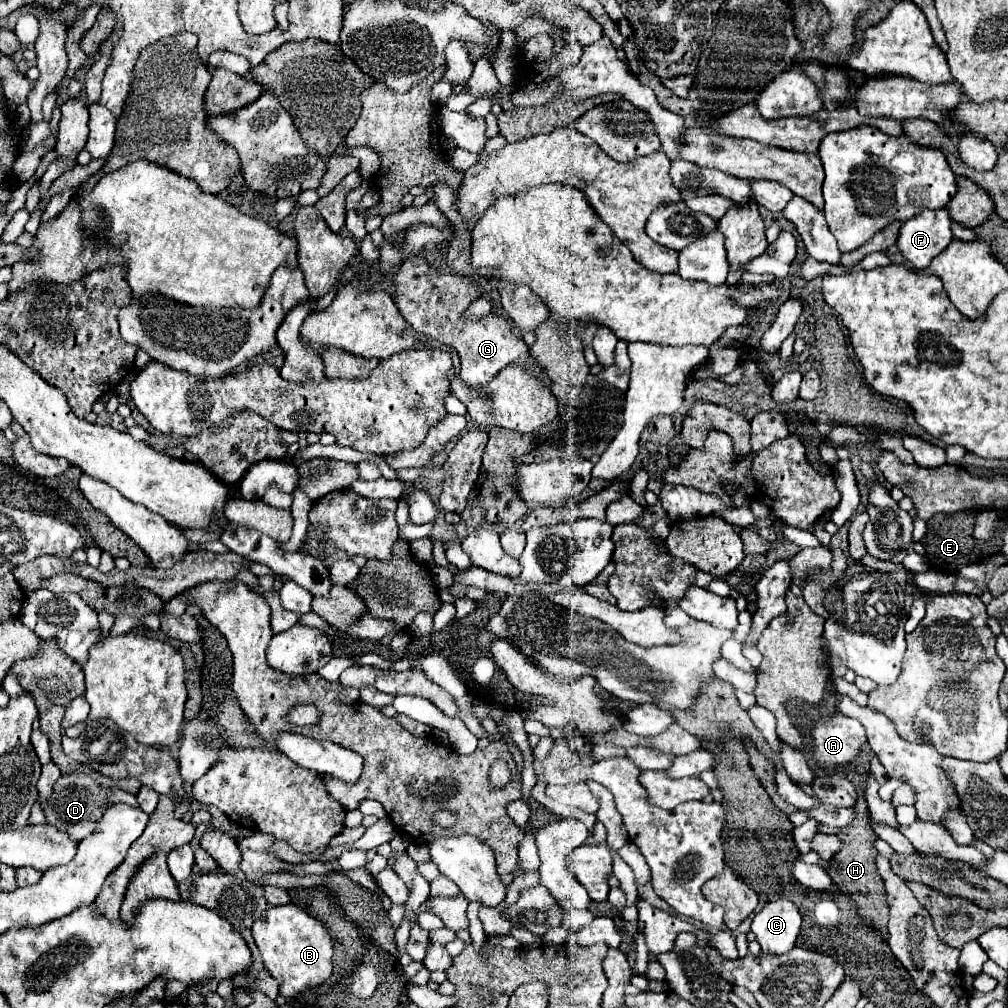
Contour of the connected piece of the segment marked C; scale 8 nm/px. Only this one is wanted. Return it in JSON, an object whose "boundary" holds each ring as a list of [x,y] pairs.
{"boundary":[[[790,900],[766,902],[766,906],[754,916],[752,932],[768,954],[786,954],[794,948],[800,934],[802,916]]]}

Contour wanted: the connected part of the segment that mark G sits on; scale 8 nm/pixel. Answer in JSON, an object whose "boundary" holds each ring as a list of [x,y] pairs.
{"boundary":[[[410,256],[396,272],[394,290],[396,290],[396,306],[400,314],[416,332],[422,332],[458,352],[462,362],[460,378],[468,386],[488,384],[492,376],[496,376],[498,370],[508,364],[534,362],[528,346],[524,344],[524,340],[512,334],[506,318],[500,318],[492,312],[480,320],[464,318],[464,312],[470,308],[470,304],[484,296],[474,278],[466,278],[458,274],[440,274],[426,262],[426,258]]]}

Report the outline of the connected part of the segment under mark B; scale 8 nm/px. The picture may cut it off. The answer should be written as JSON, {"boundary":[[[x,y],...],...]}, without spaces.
{"boundary":[[[284,904],[268,908],[252,926],[252,936],[262,954],[264,968],[280,984],[280,996],[292,998],[298,992],[322,984],[332,974],[332,938],[324,924],[298,908]]]}

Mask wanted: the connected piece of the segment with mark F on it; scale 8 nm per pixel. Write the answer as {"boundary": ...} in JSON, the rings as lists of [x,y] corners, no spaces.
{"boundary":[[[946,208],[924,210],[906,220],[900,228],[898,248],[914,268],[928,268],[930,262],[952,242],[952,220]]]}

